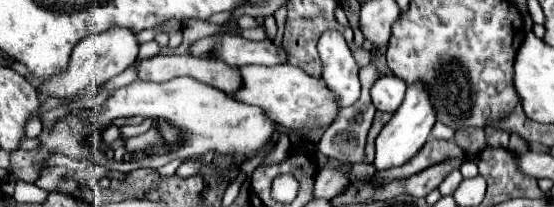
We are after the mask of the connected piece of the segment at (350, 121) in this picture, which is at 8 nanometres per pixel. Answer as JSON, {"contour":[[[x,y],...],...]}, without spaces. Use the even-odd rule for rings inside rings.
{"contour":[[[371,61],[369,65],[361,67],[359,71],[359,79],[361,79],[361,97],[349,105],[349,107],[343,107],[339,111],[339,117],[335,119],[333,125],[327,127],[327,131],[323,133],[321,141],[315,145],[317,151],[321,151],[323,155],[331,157],[331,159],[339,159],[339,161],[345,161],[345,163],[363,163],[365,159],[365,139],[367,139],[367,131],[371,127],[371,121],[373,121],[373,115],[375,115],[375,107],[371,103],[371,97],[369,97],[369,89],[373,87],[373,83],[379,79],[379,69],[375,67],[375,63]]]}

